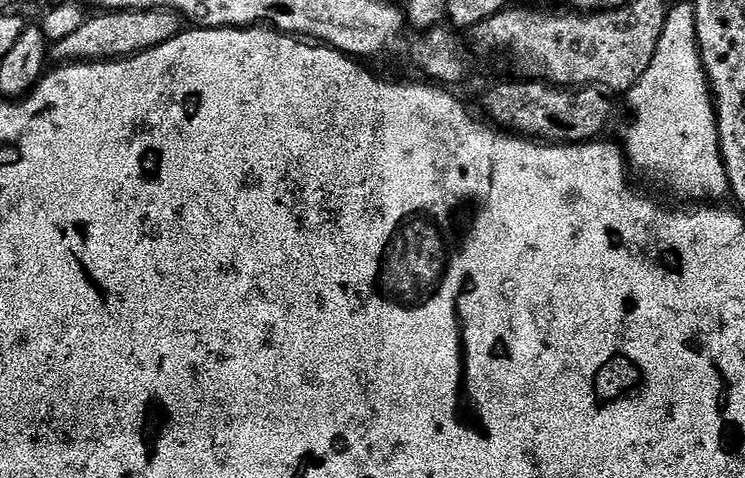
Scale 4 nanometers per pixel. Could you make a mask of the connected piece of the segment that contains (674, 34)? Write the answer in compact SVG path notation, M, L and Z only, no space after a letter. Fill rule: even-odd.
M673 3L669 7L666 26L662 26L662 38L658 38L658 50L654 50L654 58L646 74L638 78L636 85L626 94L626 100L629 110L636 117L629 122L624 132L622 147L629 165L635 171L637 168L642 175L665 184L674 195L681 196L684 202L720 202L723 196L729 195L728 175L720 153L716 106L696 41L694 8L691 3Z

